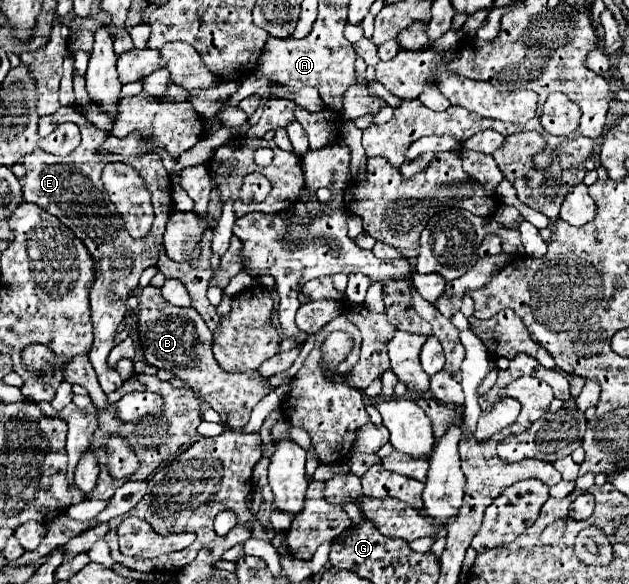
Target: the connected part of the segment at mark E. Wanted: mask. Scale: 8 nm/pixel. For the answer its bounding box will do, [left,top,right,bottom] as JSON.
[21,106,173,394]

